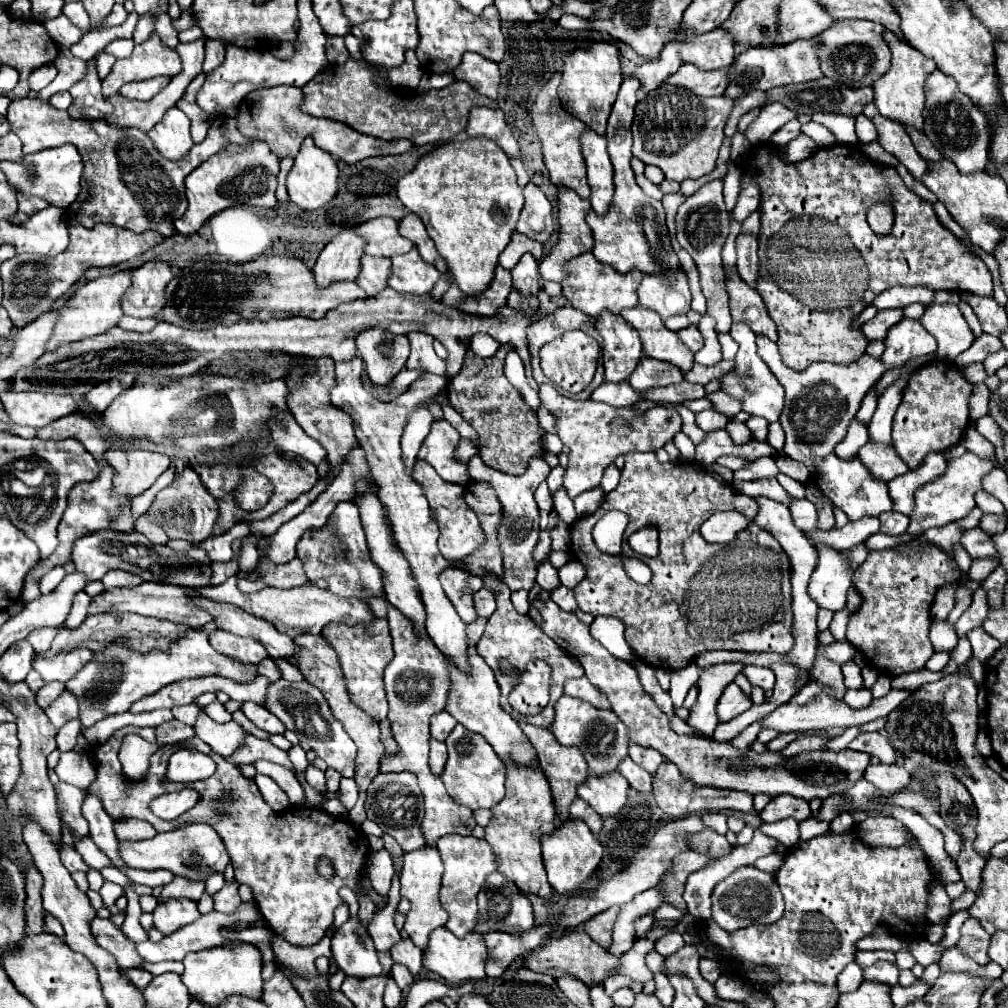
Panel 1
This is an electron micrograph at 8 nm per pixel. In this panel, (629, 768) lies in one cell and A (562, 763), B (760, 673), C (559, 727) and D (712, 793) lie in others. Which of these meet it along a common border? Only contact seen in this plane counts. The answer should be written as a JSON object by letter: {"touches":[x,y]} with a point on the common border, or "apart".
{"A":"apart","B":"apart","C":{"touches":[621,761]},"D":{"touches":[651,783]}}

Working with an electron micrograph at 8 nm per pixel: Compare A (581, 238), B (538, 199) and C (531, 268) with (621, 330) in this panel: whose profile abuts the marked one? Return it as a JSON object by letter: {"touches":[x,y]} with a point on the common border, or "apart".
{"A":"apart","B":"apart","C":"apart"}

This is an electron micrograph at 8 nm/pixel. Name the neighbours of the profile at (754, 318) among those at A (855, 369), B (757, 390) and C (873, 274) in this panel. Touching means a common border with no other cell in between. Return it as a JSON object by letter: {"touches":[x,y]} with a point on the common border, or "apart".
{"A":{"touches":[767,337]},"B":{"touches":[746,325]},"C":{"touches":[768,313]}}

